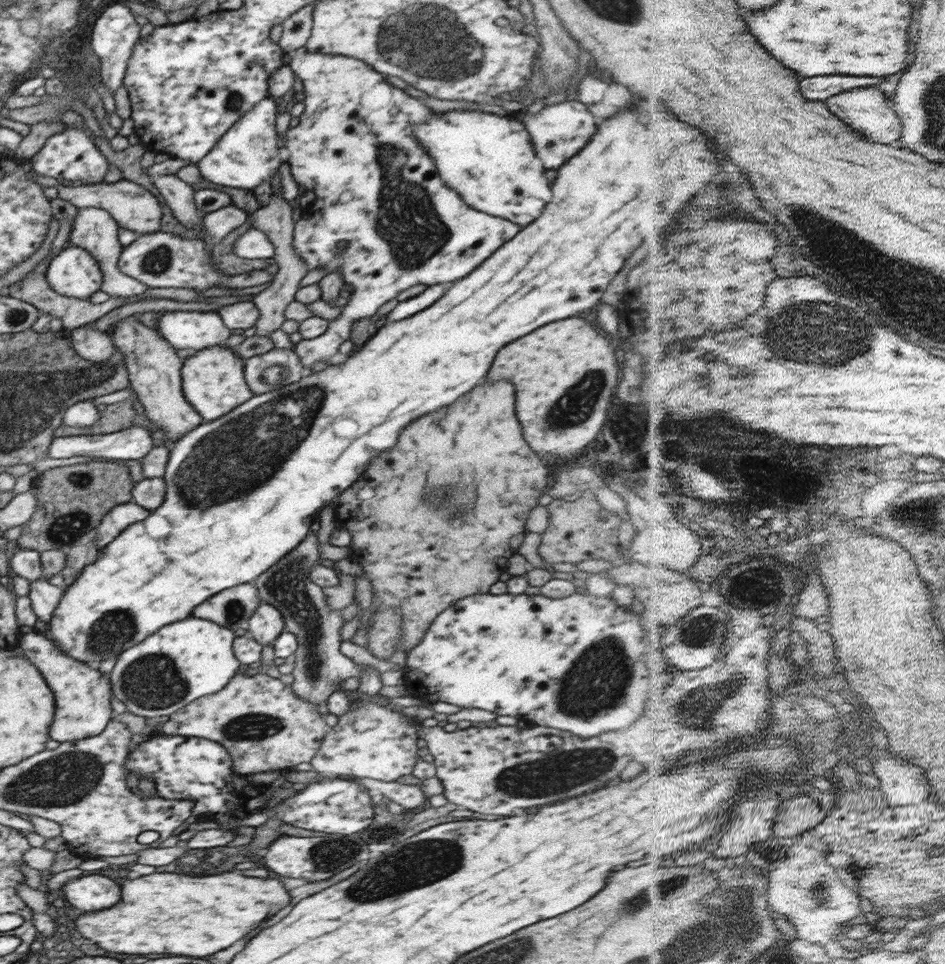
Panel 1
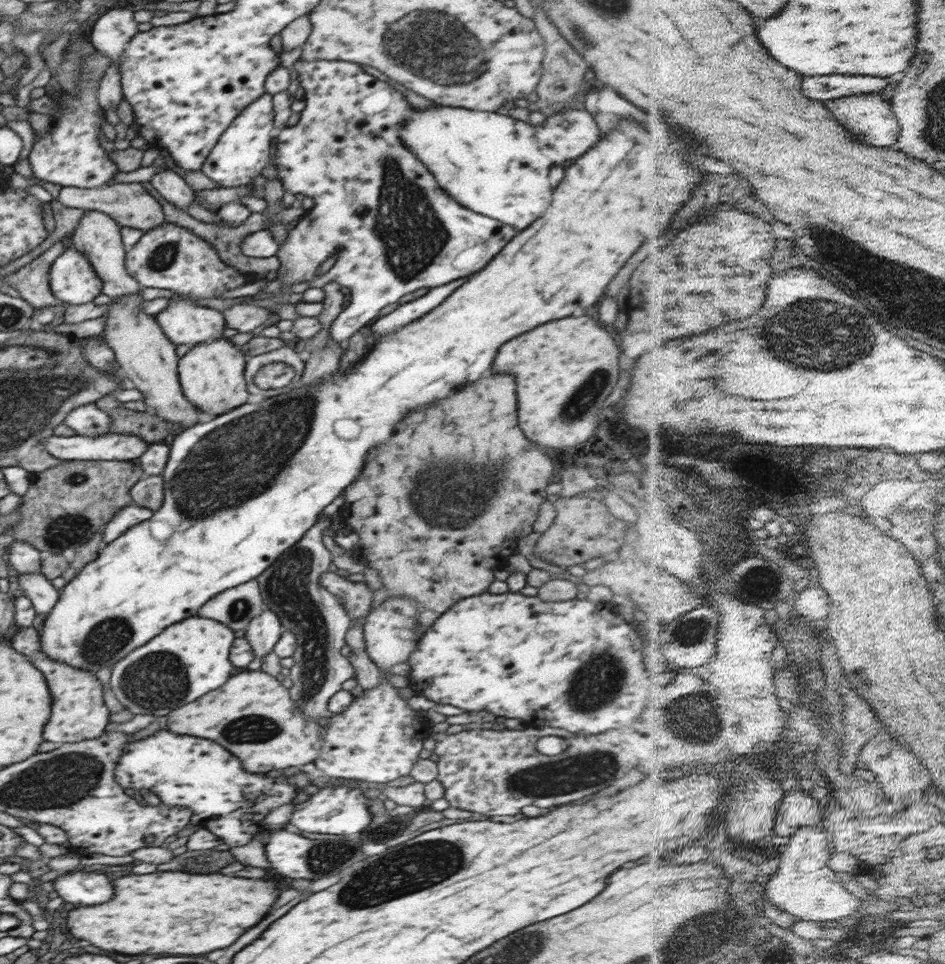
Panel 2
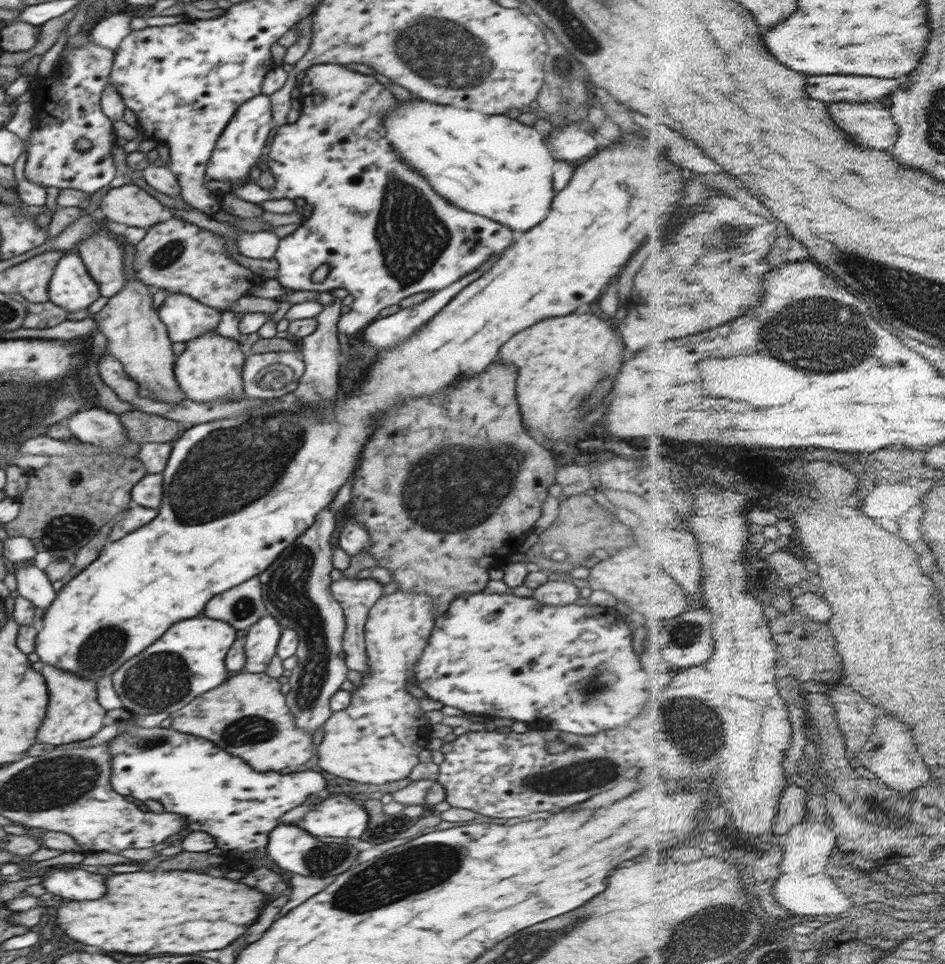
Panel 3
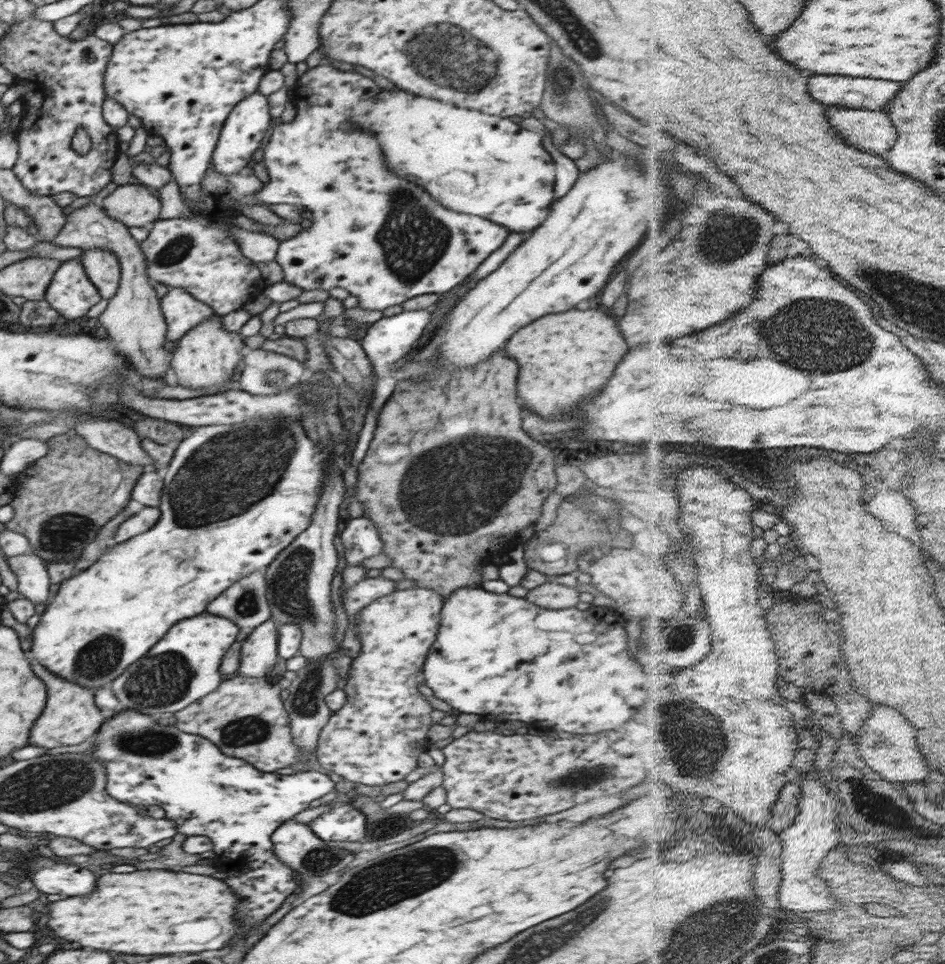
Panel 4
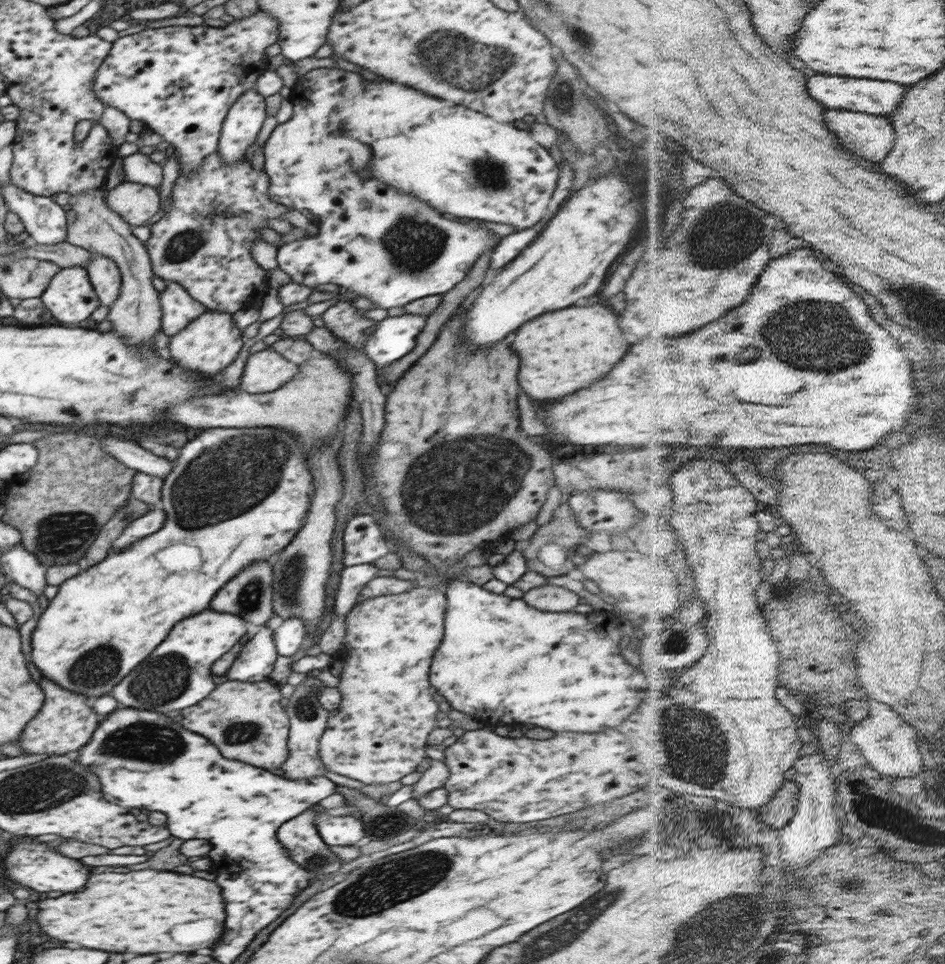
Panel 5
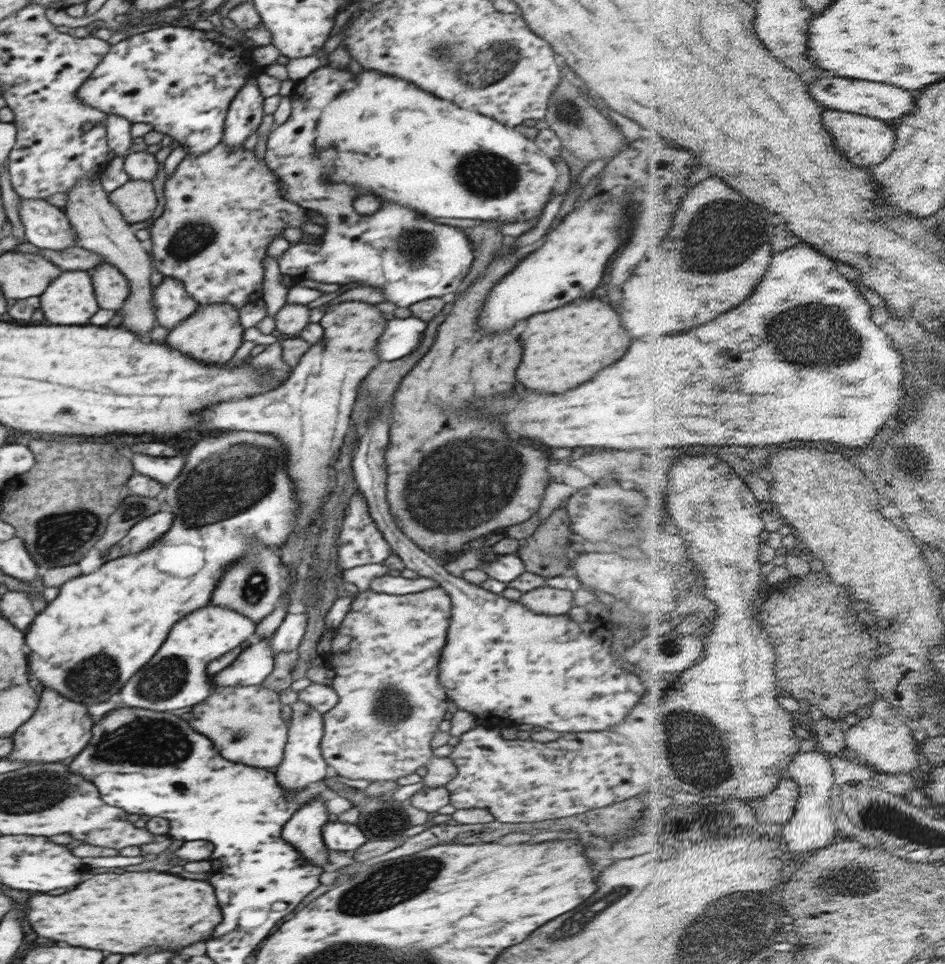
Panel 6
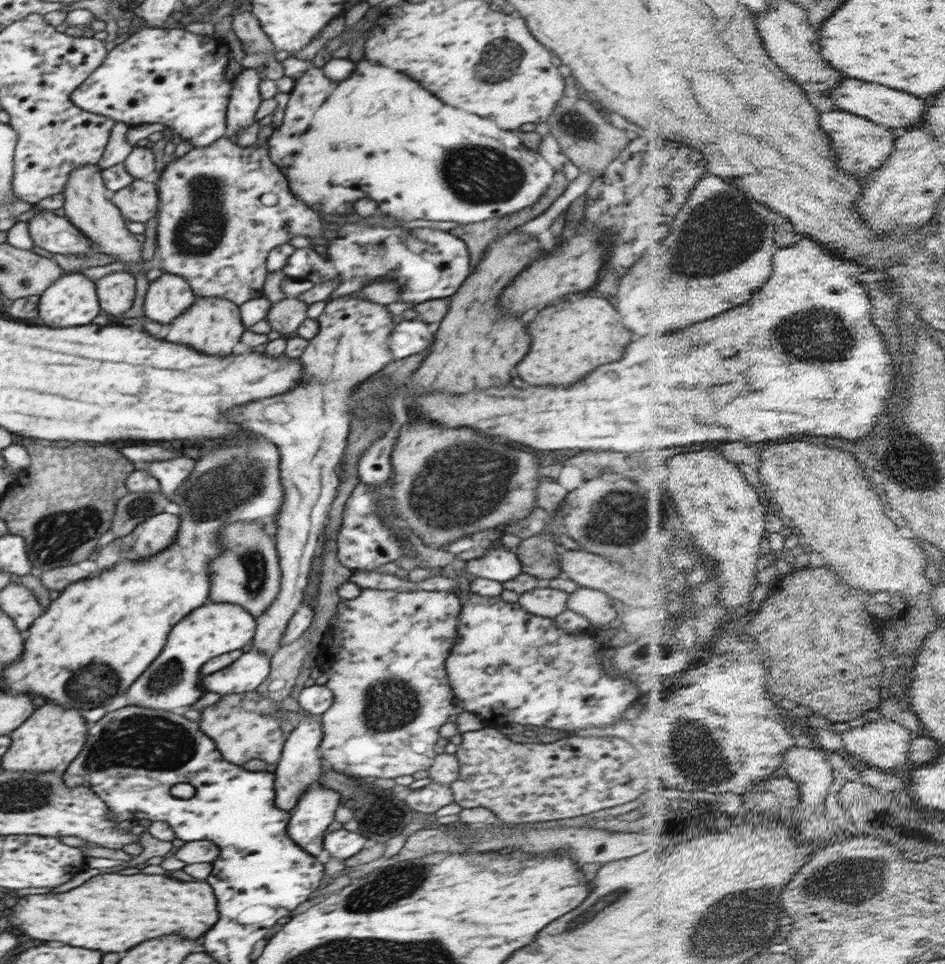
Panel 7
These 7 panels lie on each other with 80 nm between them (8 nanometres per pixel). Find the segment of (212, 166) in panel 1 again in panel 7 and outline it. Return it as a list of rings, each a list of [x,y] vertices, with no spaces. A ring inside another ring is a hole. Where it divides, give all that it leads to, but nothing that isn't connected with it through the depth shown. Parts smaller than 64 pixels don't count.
[[[244,68],[231,82],[226,119],[226,137],[230,140],[241,128],[259,122],[258,110],[263,101],[259,91],[261,81],[257,69]]]

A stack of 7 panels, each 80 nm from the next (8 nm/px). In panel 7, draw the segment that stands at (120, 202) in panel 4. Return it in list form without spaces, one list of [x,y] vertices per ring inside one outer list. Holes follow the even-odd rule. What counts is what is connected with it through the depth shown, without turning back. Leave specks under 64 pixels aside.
[[[151,178],[134,179],[132,184],[116,191],[111,202],[120,209],[126,220],[145,223],[157,215],[158,200],[159,192]]]

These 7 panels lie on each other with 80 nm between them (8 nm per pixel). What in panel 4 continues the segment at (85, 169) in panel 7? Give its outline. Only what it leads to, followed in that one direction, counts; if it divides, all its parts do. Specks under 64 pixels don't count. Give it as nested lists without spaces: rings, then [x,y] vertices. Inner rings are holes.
[[[94,199],[79,201],[74,205],[74,211],[66,217],[67,221],[62,230],[53,238],[54,246],[76,247],[90,250],[91,248],[105,248],[113,252],[119,260],[121,279],[117,293],[108,301],[104,312],[93,325],[102,325],[107,330],[111,345],[126,358],[128,364],[142,376],[162,379],[164,372],[170,368],[164,342],[167,339],[167,324],[161,311],[160,299],[156,297],[156,290],[150,284],[147,275],[147,262],[140,243],[128,232],[123,222],[112,218],[102,207],[102,203]]]

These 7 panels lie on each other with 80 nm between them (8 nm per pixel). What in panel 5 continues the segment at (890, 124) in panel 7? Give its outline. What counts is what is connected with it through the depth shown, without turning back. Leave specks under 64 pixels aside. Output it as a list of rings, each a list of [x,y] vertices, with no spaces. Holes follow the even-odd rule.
[[[818,74],[810,80],[812,96],[820,102],[824,102],[828,108],[846,108],[846,110],[860,110],[870,114],[882,114],[892,116],[903,106],[902,94],[906,96],[908,88],[896,82],[880,82],[870,78],[844,78],[844,76],[828,76]]]

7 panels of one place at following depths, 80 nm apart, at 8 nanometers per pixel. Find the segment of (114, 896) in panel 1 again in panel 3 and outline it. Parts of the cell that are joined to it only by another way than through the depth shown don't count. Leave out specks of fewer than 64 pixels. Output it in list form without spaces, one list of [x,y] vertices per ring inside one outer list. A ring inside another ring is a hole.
[[[56,868],[44,874],[42,886],[66,900],[94,900],[104,894],[104,876],[86,870]]]

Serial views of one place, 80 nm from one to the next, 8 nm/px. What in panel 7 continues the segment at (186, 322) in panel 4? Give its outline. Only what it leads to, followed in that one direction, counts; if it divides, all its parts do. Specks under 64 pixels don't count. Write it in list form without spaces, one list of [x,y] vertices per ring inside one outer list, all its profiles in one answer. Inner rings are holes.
[[[164,273],[150,282],[144,301],[144,314],[150,321],[159,322],[164,328],[184,312],[195,299],[195,294],[185,278],[177,274]]]

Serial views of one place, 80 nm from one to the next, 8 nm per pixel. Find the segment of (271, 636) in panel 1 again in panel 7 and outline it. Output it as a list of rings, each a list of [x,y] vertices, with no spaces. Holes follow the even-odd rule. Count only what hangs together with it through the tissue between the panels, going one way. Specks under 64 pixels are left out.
[[[255,649],[248,651],[234,664],[202,678],[202,688],[206,692],[218,694],[238,694],[257,689],[270,674],[269,655]]]

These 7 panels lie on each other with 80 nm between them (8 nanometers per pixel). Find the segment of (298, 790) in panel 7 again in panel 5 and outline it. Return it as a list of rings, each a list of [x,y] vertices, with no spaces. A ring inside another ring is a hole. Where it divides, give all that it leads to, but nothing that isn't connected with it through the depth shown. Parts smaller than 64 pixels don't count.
[[[311,672],[305,674],[306,681],[300,686],[295,687],[295,691],[289,698],[286,706],[286,714],[289,718],[289,737],[287,740],[288,758],[279,766],[284,772],[282,776],[292,779],[312,778],[313,776],[324,776],[327,768],[320,760],[319,740],[327,727],[327,718],[329,711],[326,710],[317,699],[317,694],[324,691],[325,686],[318,678],[311,675]]]

